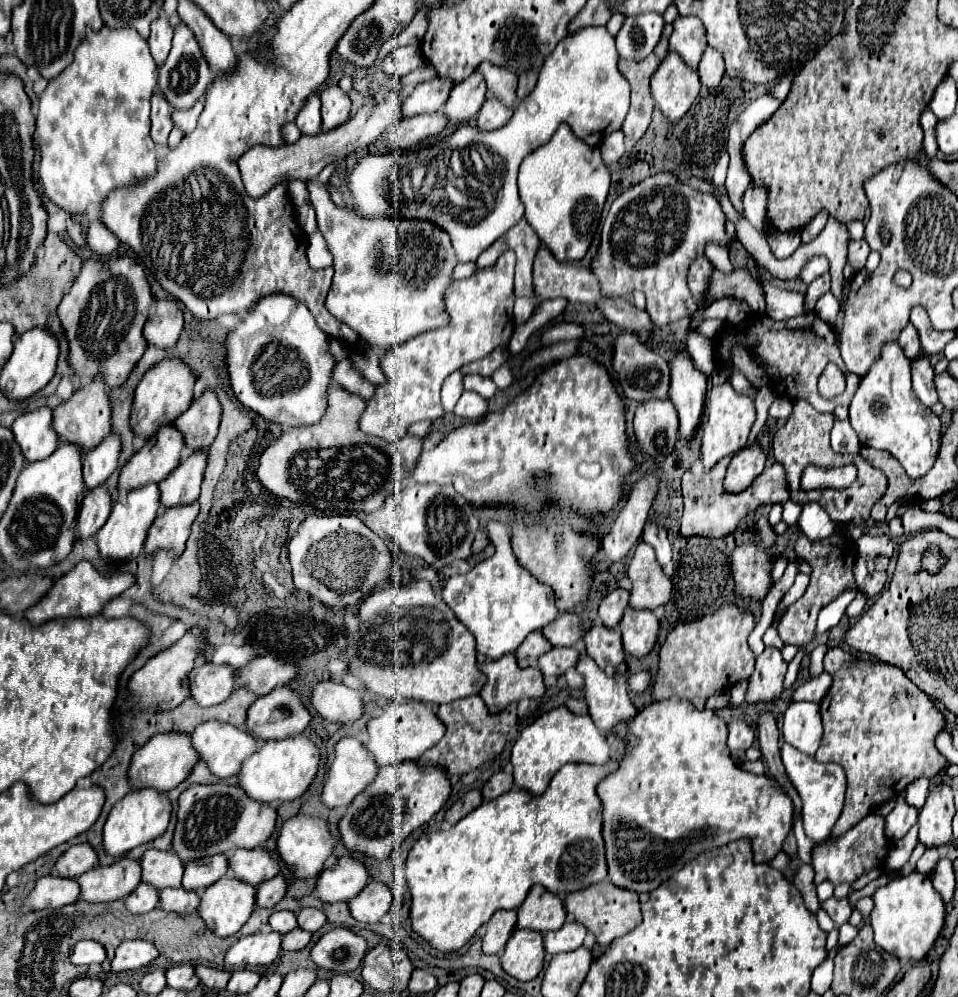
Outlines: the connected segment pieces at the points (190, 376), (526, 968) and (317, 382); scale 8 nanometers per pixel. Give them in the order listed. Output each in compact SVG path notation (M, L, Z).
M167 358L161 360L161 364L155 364L145 372L141 378L137 390L135 390L135 400L133 400L133 414L131 414L131 428L137 436L149 438L153 436L161 426L171 424L177 416L181 416L191 400L193 400L193 386L197 382L195 372L191 370L189 364L185 364L181 358Z
M515 930L501 956L501 966L517 980L533 980L543 968L543 934L533 930Z
M271 294L259 300L259 304L249 310L237 328L227 336L227 368L231 378L231 388L239 402L263 418L277 422L281 426L311 426L321 420L327 412L327 392L331 384L331 372L335 368L335 358L329 350L329 336L317 328L309 308L287 294Z

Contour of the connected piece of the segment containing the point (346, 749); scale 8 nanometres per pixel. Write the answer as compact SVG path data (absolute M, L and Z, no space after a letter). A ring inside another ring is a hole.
M341 738L335 746L335 760L323 788L323 802L331 808L347 808L355 796L373 784L377 772L377 762L365 752L363 742L357 738Z

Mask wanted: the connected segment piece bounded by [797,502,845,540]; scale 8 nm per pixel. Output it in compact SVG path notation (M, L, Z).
M817 502L803 506L803 512L801 512L801 518L797 524L809 540L821 540L821 538L833 536L833 532L845 532L845 524L833 522L827 516L827 512L825 512L825 516L823 516L823 512L825 510Z

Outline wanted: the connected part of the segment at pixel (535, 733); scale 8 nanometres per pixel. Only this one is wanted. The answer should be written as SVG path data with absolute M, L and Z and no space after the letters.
M559 706L539 716L533 724L525 726L521 736L517 738L511 750L515 786L531 794L541 794L563 764L567 762L605 764L611 758L611 750L613 748L607 736L593 724L589 714L579 716L579 714L573 714L567 706Z

